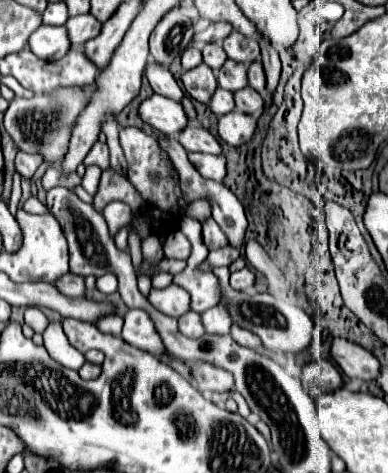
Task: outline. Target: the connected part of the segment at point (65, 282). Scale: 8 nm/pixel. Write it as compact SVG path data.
M64 274L64 276L60 276L56 282L54 282L54 286L62 292L62 294L68 294L68 296L74 296L74 298L78 298L78 296L84 296L84 278L82 276L76 276L76 274Z

